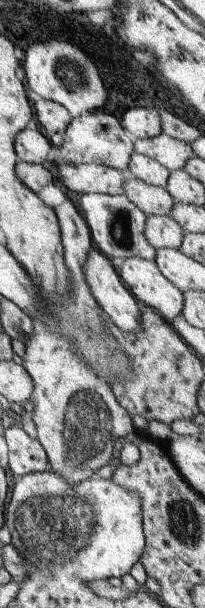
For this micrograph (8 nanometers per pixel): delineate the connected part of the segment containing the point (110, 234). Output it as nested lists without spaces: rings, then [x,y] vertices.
[[[87,193],[81,196],[81,208],[85,214],[85,222],[89,227],[93,246],[103,252],[110,259],[119,256],[119,258],[139,257],[145,260],[154,261],[156,257],[156,248],[146,239],[144,235],[145,221],[148,215],[136,204],[133,204],[127,195],[108,195],[105,193]]]

